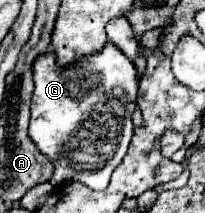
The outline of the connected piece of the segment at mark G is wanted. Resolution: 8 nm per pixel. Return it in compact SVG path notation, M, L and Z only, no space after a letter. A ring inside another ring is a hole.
M106 42L104 50L88 54L68 68L56 64L56 54L44 52L32 64L32 72L34 96L30 106L30 138L44 156L52 158L54 174L50 184L56 188L64 182L84 182L92 190L106 188L110 174L122 162L134 134L132 112L136 108L140 80L134 62L112 46L112 42ZM96 108L98 122L86 122Z

